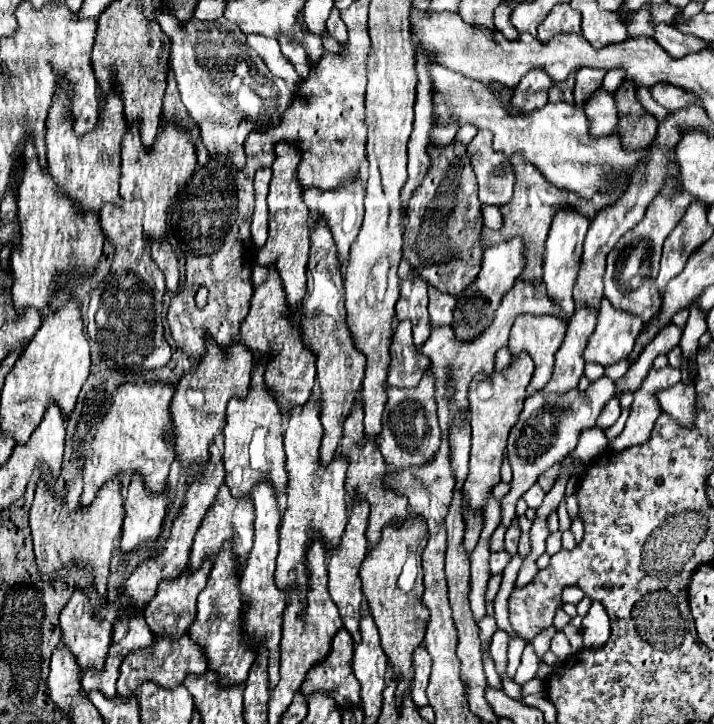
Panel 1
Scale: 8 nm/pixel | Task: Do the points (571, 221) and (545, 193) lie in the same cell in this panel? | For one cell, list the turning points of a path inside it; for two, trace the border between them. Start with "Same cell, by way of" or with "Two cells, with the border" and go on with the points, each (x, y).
Two cells, with the border (543, 285), (543, 253), (550, 226), (558, 210), (568, 207), (585, 215), (591, 221)

